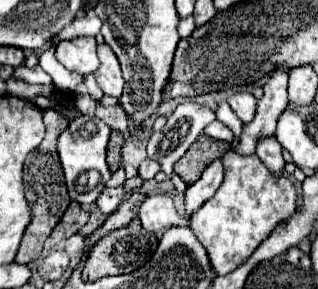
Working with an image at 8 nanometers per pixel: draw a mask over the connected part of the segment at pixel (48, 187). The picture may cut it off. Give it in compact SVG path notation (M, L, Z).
M46 109L44 113L44 123L46 123L46 135L44 141L38 145L38 149L34 149L24 163L24 191L26 191L26 201L30 205L32 211L32 219L30 225L24 231L18 255L16 255L16 263L34 263L38 261L38 257L42 255L42 243L48 239L48 235L52 233L52 229L58 225L58 221L62 219L66 207L70 205L70 197L64 185L64 173L60 167L60 159L58 159L58 151L56 151L56 141L58 135L68 127L68 121L64 119L62 113L54 111L54 109Z

